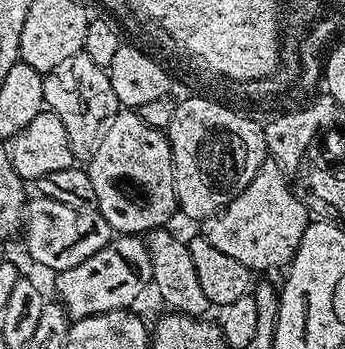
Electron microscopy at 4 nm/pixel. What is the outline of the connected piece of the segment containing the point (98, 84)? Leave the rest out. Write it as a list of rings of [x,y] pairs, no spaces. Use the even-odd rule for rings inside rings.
[[[83,52],[70,56],[70,60],[62,60],[58,68],[44,75],[44,104],[54,116],[58,116],[58,120],[62,120],[66,136],[70,136],[72,157],[80,164],[87,164],[94,152],[98,152],[106,128],[110,128],[114,116],[121,109],[114,88],[110,86],[107,69],[94,64],[94,60]]]

